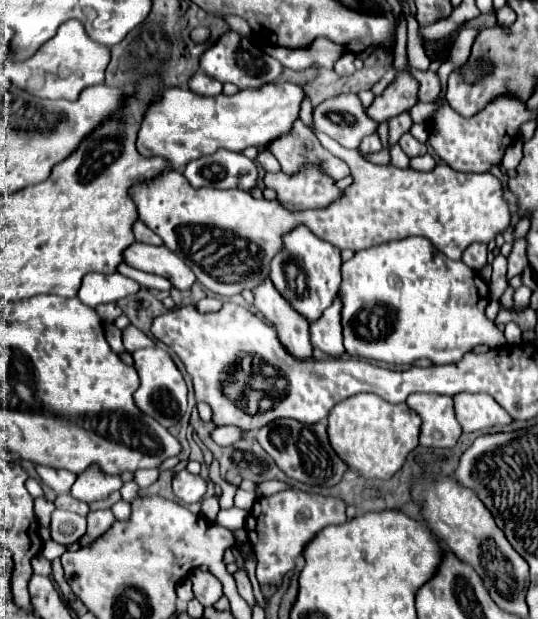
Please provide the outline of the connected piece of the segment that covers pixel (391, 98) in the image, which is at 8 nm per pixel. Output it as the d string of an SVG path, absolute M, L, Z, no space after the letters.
M399 27L399 47L395 47L393 55L393 67L397 69L397 77L389 87L385 87L383 95L375 97L373 105L367 109L367 115L371 115L371 119L375 119L377 123L387 121L403 111L409 111L419 101L417 97L419 83L411 75L405 43L407 43L407 27Z

